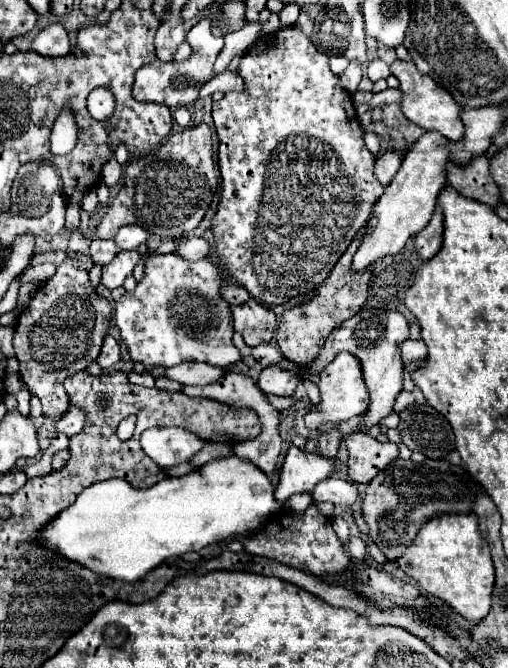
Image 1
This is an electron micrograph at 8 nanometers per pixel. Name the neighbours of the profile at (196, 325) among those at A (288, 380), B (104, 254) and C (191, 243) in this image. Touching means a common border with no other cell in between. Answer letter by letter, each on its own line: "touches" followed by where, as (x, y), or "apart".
A: apart
B: apart
C: touches (190, 260)

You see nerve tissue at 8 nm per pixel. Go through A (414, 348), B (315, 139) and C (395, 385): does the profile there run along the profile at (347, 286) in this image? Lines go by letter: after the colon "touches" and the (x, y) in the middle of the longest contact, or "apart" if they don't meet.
A: apart
B: touches (337, 260)
C: touches (340, 324)

